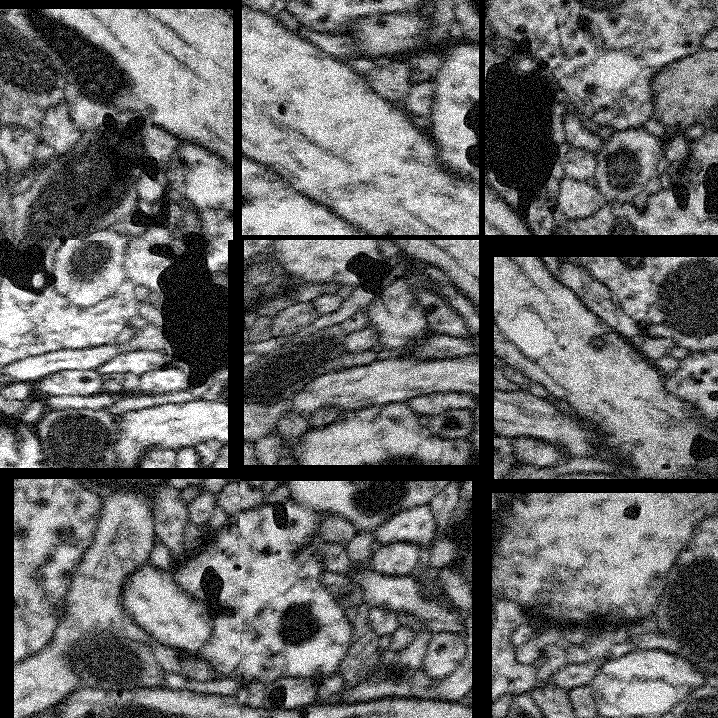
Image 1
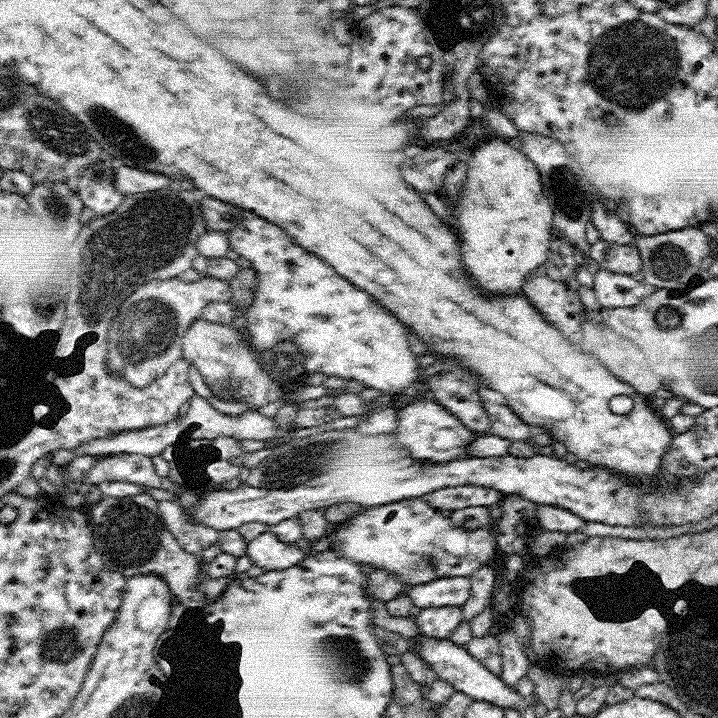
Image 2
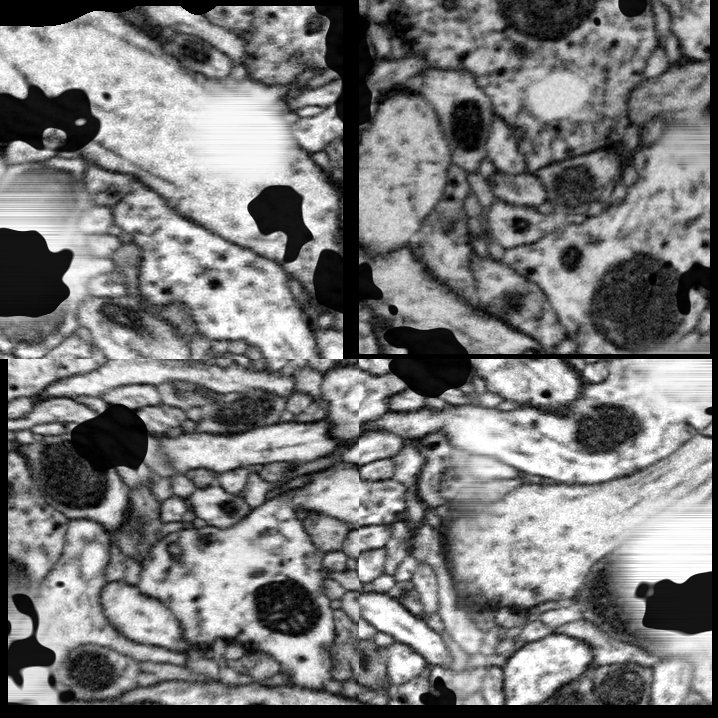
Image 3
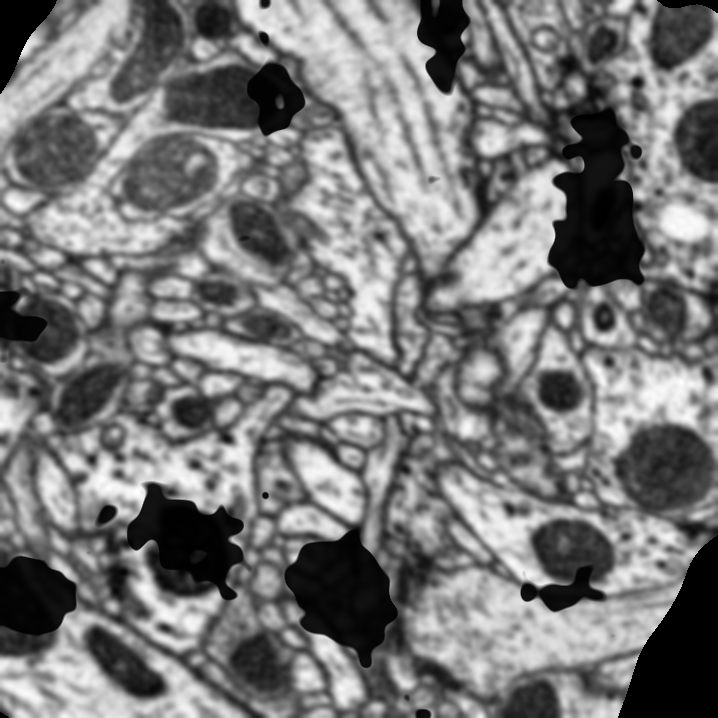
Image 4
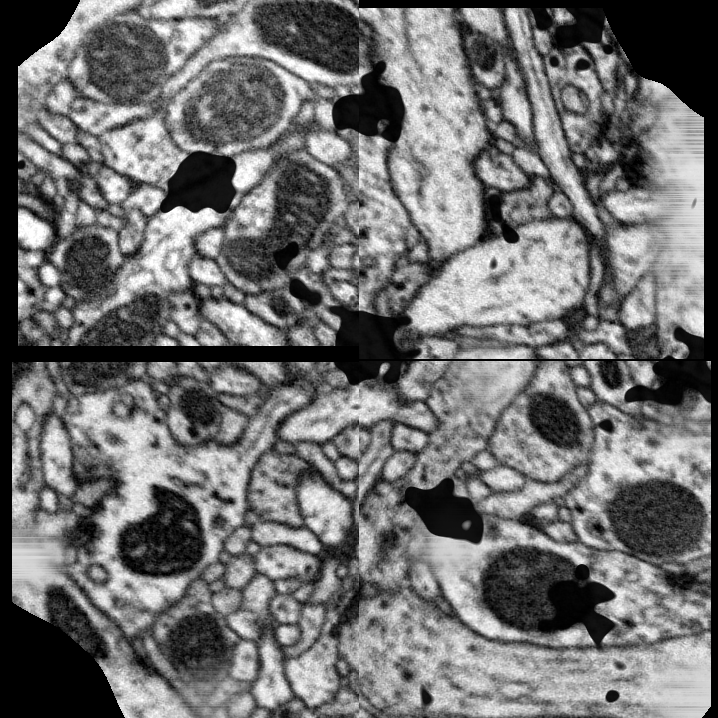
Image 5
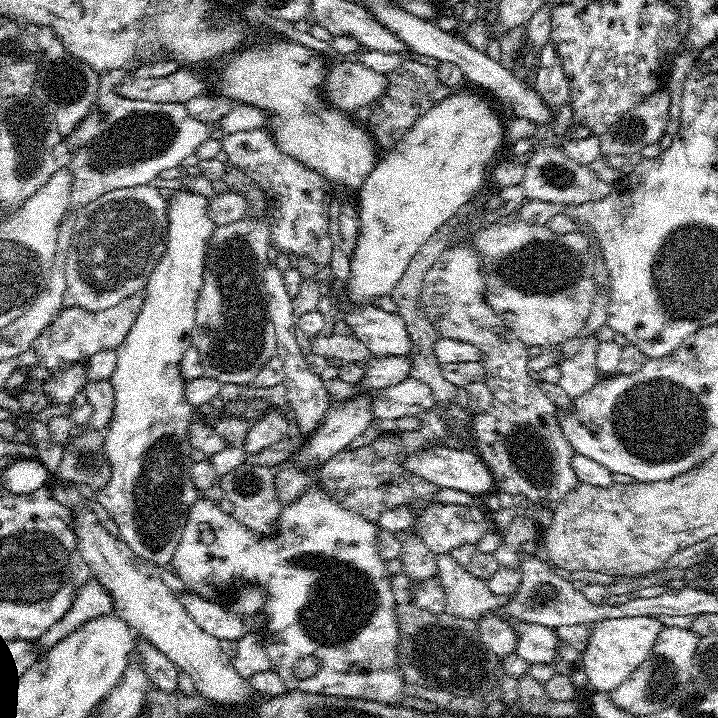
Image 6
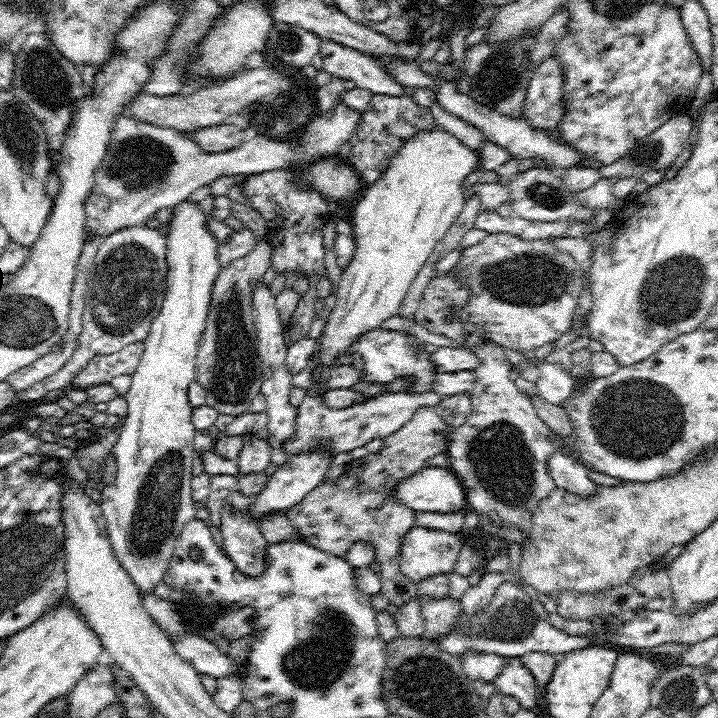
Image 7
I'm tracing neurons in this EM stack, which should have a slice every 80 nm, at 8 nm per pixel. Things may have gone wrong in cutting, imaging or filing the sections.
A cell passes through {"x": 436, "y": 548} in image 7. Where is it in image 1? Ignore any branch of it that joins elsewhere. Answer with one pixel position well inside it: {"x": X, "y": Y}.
{"x": 400, "y": 559}

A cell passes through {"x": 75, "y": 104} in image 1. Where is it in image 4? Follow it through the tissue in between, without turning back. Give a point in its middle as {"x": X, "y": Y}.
{"x": 244, "y": 44}

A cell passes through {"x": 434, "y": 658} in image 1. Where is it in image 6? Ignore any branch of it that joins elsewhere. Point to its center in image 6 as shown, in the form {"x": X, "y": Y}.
{"x": 500, "y": 638}

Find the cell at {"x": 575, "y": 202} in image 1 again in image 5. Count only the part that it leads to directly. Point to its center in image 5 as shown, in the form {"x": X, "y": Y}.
{"x": 611, "y": 383}

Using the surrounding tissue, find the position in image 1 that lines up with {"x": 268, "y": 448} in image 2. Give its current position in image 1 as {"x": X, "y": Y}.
{"x": 253, "y": 352}

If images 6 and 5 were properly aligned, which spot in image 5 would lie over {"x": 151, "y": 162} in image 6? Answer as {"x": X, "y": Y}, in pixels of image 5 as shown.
{"x": 321, "y": 63}

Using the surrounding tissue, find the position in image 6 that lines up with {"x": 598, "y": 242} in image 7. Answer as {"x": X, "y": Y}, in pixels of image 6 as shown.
{"x": 606, "y": 214}

